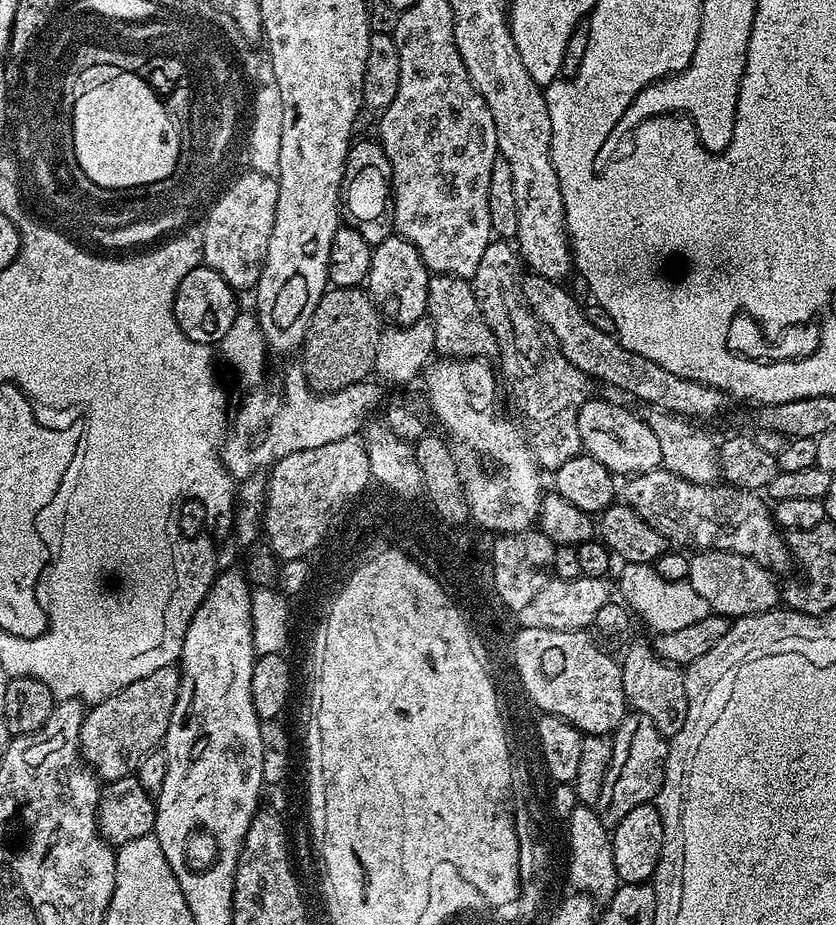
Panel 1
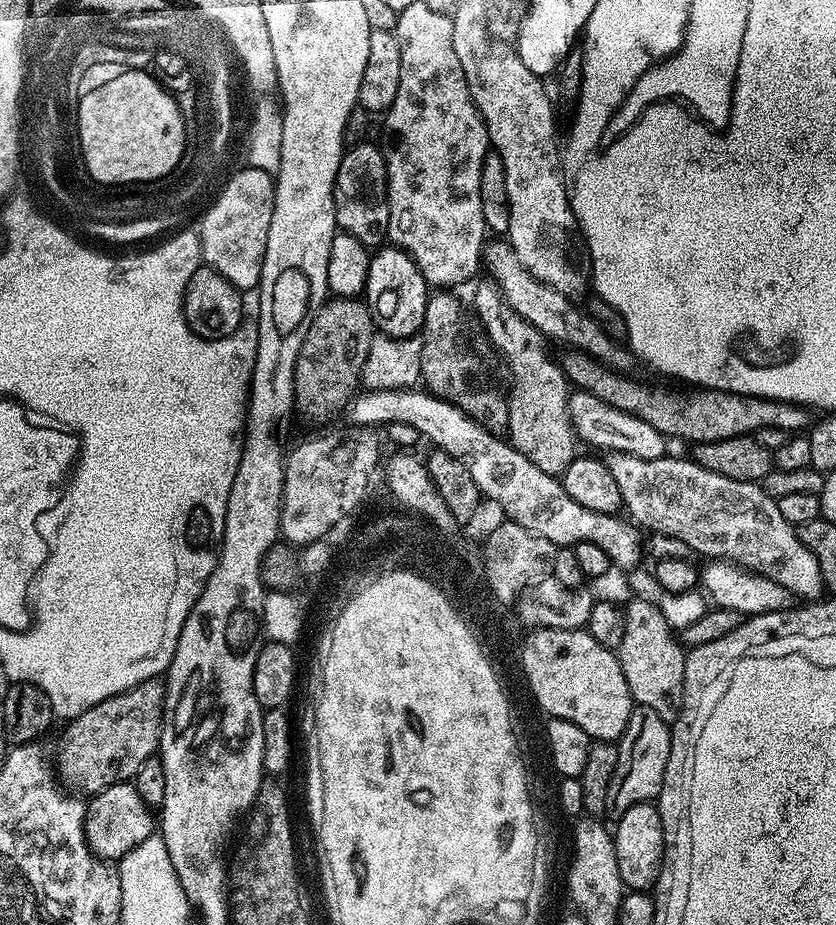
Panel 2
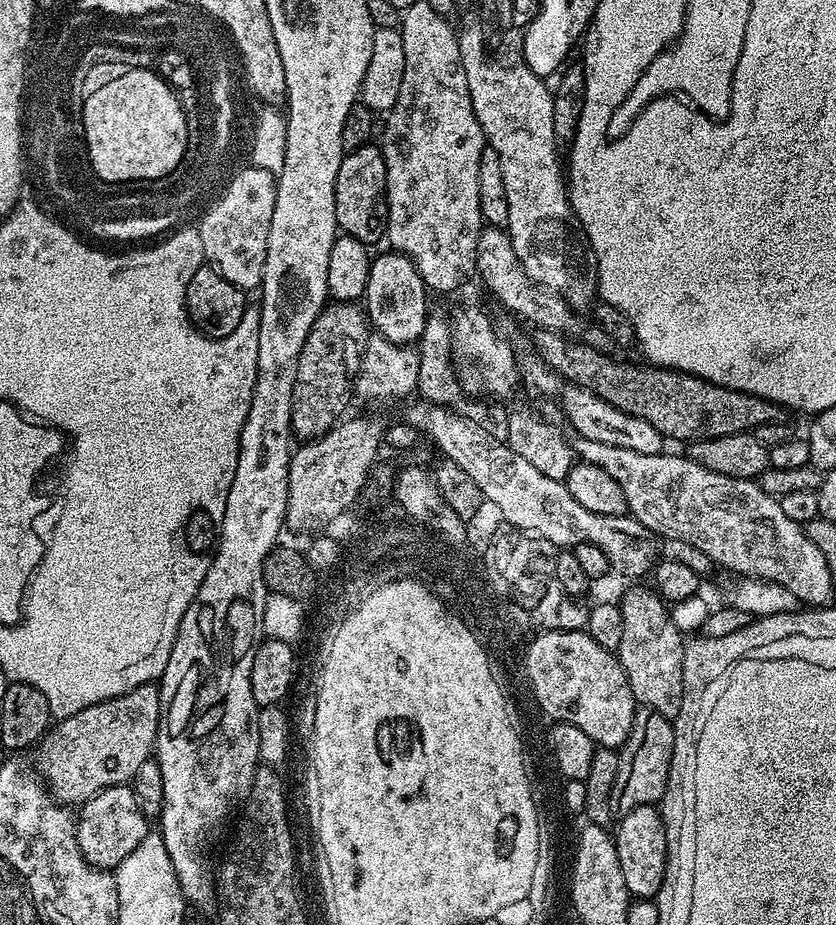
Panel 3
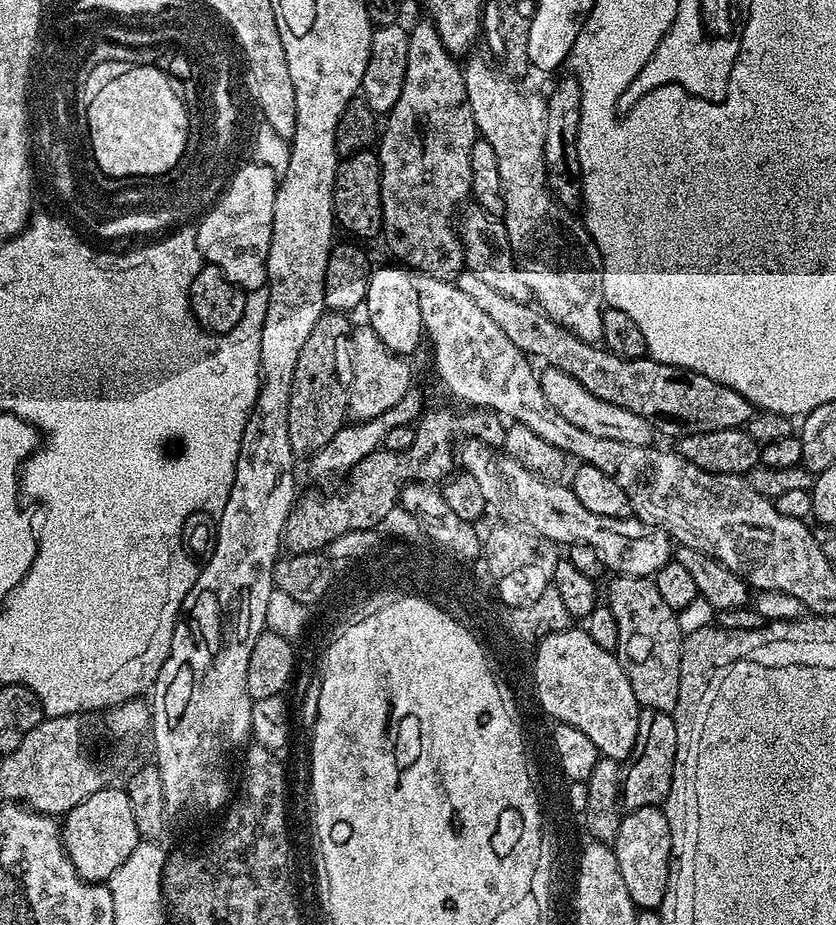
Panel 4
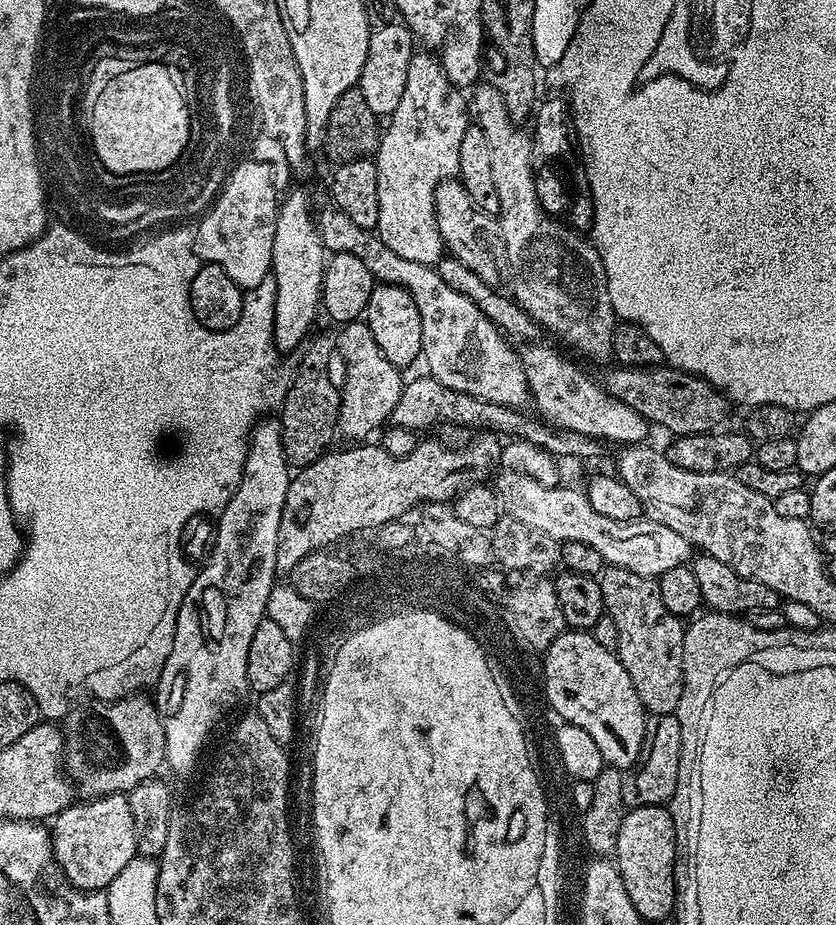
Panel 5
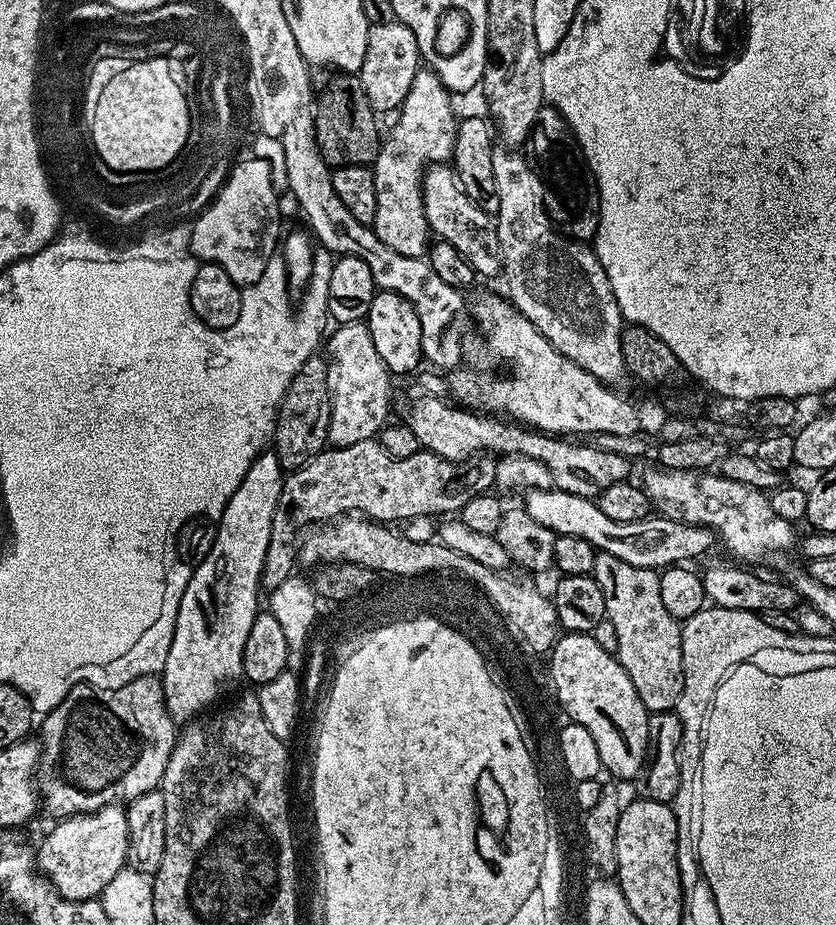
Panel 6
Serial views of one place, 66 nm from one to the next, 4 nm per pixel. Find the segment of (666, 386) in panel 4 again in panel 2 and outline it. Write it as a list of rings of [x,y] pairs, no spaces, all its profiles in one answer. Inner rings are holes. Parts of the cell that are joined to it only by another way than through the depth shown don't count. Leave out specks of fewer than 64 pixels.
[[[572,350],[567,354],[569,356],[562,360],[562,367],[564,375],[568,377],[569,385],[575,386],[579,391],[594,394],[594,398],[602,398],[602,402],[606,402],[626,414],[642,418],[642,422],[654,426],[654,430],[658,430],[665,438],[678,436],[682,440],[692,440],[693,445],[709,444],[710,442],[722,442],[726,438],[750,436],[758,430],[766,430],[766,426],[774,426],[774,430],[782,430],[789,434],[800,434],[811,429],[814,423],[814,416],[811,416],[813,413],[803,404],[771,400],[761,396],[747,396],[737,392],[719,392],[713,388],[693,391],[696,392],[693,396],[675,396],[674,393],[663,392],[660,388],[650,388],[646,384],[638,384],[636,381],[630,380],[632,378],[629,375],[617,373],[612,368],[597,363],[584,352]]]

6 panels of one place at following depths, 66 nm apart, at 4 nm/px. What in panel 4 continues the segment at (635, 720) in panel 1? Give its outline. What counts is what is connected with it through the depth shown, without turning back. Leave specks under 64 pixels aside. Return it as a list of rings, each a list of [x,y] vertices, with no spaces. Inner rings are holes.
[[[641,708],[638,718],[638,738],[634,742],[634,750],[626,761],[624,780],[620,784],[620,802],[628,812],[663,805],[665,798],[670,794],[677,750],[678,730],[671,712]]]

